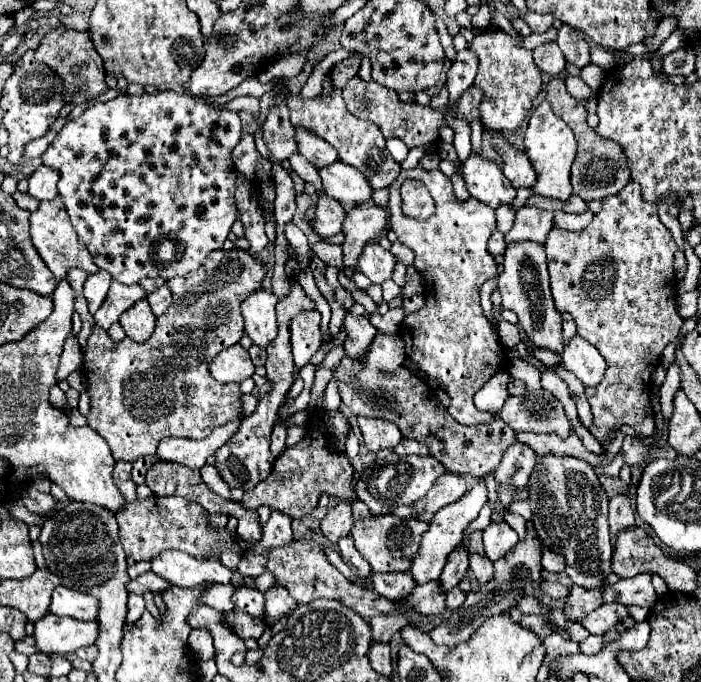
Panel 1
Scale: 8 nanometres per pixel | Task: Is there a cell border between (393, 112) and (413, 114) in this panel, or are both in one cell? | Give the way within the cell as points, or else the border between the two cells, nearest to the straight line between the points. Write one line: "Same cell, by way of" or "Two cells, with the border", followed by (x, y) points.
Same cell, by way of (403, 114)

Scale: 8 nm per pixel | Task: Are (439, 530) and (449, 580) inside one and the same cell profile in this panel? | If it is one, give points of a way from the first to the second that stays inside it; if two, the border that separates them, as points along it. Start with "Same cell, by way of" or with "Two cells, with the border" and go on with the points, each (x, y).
Two cells, with the border (438, 580), (449, 554), (457, 548)

